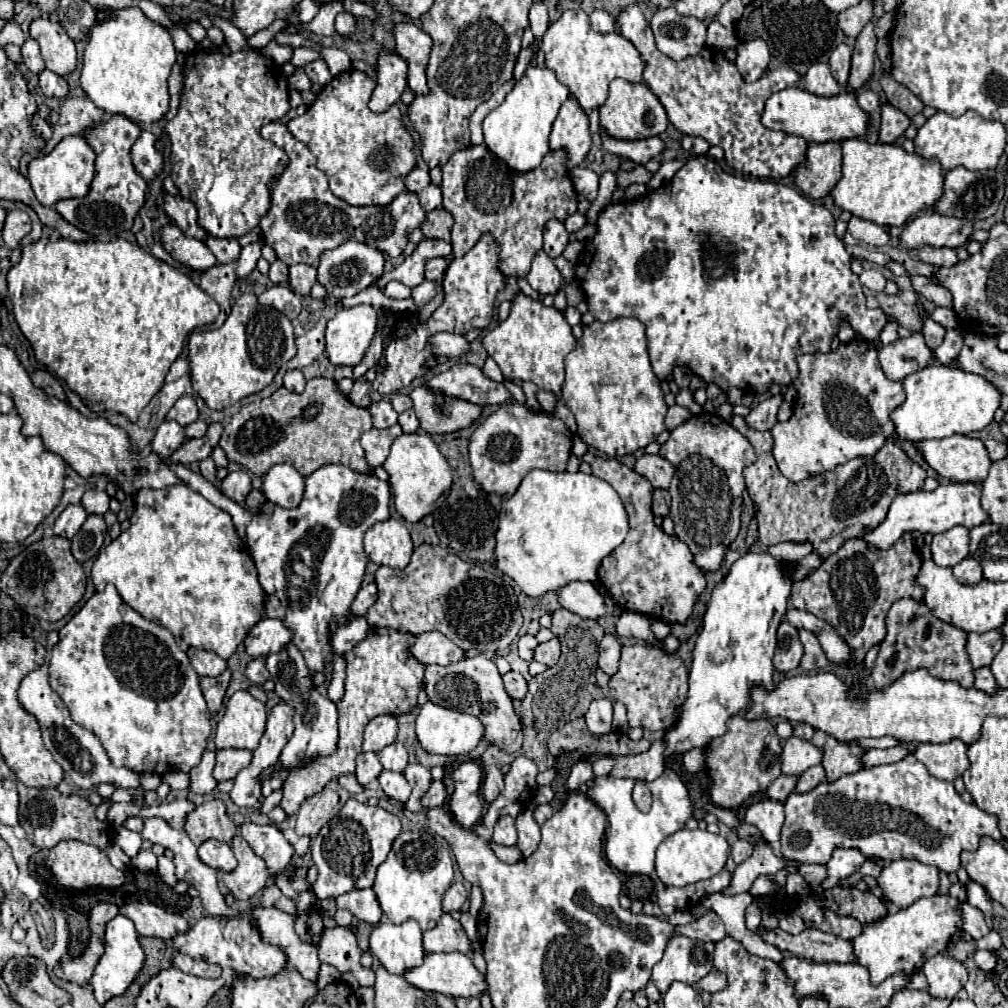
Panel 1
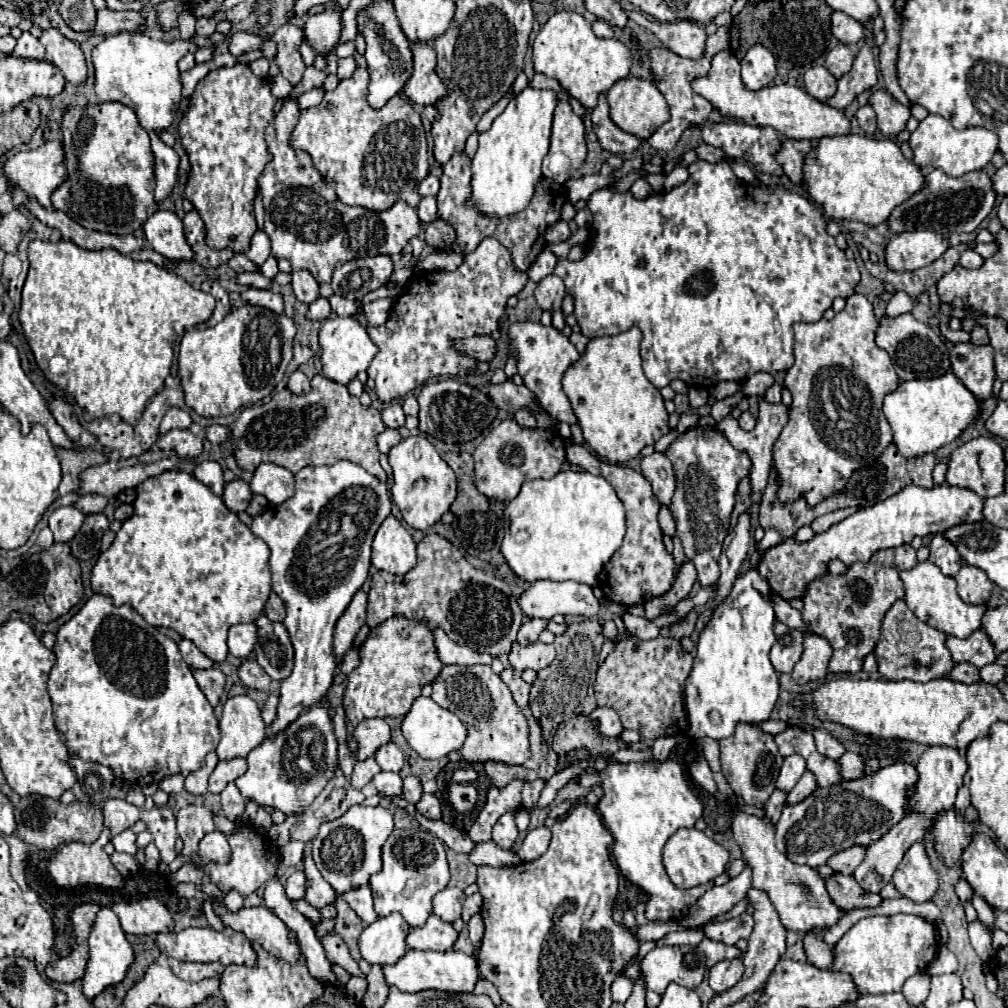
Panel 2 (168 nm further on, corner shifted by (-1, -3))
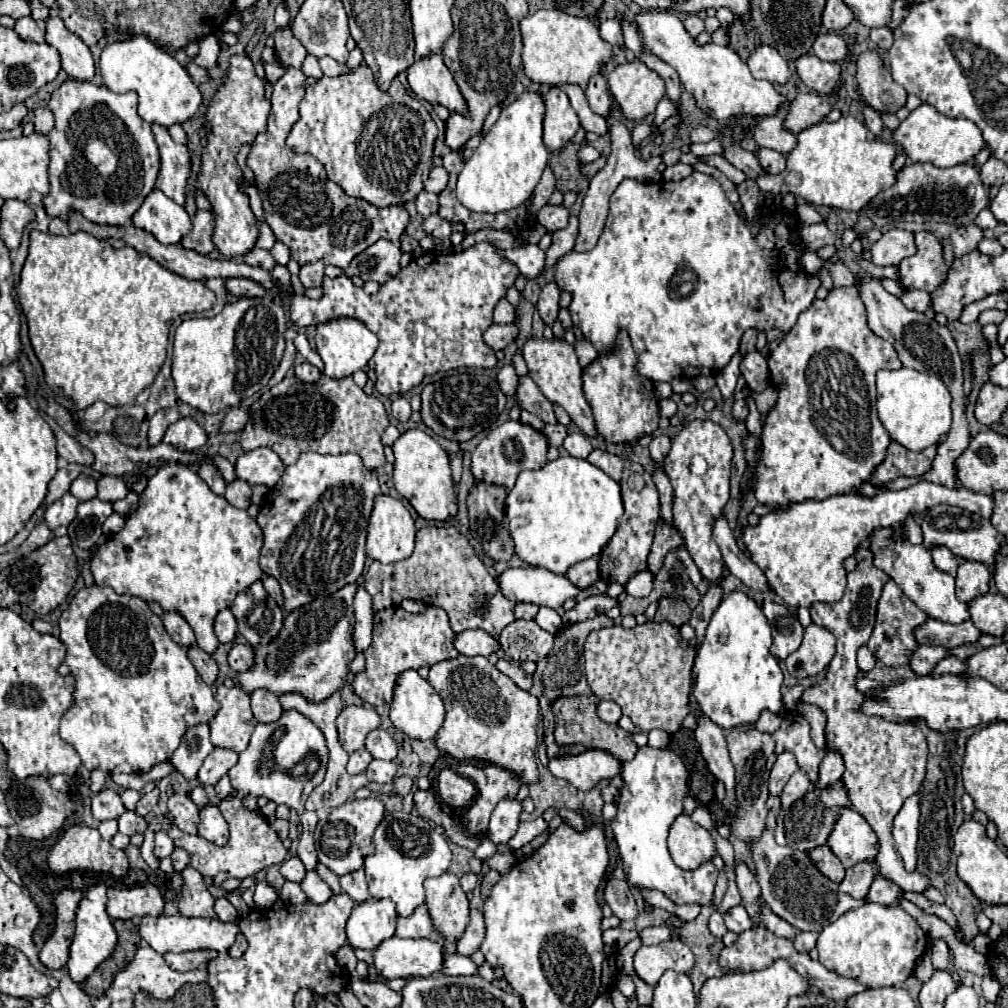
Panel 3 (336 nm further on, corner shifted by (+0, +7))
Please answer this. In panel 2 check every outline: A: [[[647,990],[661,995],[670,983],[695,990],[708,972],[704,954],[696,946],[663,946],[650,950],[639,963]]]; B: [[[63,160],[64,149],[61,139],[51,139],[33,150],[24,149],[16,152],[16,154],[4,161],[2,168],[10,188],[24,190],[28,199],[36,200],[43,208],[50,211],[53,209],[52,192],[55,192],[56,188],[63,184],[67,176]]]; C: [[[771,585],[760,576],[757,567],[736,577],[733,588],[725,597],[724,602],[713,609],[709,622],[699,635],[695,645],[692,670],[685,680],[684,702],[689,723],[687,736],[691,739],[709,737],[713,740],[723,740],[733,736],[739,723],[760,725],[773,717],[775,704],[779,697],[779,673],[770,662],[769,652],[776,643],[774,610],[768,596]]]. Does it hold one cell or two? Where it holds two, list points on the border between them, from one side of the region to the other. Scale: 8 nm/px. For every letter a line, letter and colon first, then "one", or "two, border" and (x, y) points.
A: one
B: one
C: one

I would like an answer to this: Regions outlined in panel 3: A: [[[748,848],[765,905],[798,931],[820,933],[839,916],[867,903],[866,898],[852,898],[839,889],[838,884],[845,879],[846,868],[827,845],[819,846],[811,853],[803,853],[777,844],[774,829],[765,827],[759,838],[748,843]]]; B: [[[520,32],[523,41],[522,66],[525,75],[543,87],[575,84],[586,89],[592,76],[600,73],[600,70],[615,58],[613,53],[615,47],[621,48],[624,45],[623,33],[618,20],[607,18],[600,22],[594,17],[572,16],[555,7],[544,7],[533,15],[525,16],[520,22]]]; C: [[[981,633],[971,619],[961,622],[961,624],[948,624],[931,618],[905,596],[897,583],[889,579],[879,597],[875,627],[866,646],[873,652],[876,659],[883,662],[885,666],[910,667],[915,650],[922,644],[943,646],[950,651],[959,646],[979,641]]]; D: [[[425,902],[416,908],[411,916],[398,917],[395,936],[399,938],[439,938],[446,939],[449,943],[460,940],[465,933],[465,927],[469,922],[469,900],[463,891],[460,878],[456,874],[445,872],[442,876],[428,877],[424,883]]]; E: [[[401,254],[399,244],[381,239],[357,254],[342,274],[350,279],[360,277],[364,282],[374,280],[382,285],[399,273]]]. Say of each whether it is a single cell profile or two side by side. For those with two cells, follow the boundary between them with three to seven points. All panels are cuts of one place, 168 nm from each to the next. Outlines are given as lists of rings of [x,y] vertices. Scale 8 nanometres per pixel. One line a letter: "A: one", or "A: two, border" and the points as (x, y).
A: two, border (809, 853), (808, 855), (812, 862), (837, 884)
B: two, border (598, 21), (599, 34), (615, 46)
C: two, border (929, 616), (914, 632), (914, 637), (920, 644)
D: two, border (424, 902), (431, 919), (437, 935)
E: one

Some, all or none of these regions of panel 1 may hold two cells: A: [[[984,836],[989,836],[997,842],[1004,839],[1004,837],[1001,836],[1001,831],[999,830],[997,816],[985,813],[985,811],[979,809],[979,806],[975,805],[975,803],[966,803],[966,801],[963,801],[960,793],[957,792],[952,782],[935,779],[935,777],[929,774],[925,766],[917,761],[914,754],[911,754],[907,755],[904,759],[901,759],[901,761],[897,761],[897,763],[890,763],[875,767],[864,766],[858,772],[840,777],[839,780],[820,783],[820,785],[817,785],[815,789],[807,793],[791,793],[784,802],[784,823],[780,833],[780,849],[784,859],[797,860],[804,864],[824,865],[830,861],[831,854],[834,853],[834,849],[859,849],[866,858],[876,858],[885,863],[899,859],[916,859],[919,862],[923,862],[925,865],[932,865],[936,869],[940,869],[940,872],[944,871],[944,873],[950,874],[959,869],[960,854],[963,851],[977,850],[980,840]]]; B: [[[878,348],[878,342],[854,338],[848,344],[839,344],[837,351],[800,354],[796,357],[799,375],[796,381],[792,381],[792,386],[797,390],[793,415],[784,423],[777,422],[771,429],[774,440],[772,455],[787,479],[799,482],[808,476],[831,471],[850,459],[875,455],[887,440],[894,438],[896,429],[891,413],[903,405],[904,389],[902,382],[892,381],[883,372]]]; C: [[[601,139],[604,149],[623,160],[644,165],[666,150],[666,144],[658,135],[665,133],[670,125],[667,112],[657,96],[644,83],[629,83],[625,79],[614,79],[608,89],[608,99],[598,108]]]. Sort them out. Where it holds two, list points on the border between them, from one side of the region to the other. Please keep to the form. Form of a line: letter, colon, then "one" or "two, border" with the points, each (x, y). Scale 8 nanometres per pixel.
A: one
B: one
C: two, border (601, 130), (621, 140), (636, 140), (657, 136)

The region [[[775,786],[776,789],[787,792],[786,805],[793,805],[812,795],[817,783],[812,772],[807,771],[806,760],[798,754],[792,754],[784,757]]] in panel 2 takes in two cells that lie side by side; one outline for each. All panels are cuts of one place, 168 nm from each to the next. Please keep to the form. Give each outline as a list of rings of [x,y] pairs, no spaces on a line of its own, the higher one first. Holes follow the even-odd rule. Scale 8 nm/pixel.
[[[792,754],[792,756],[784,757],[784,761],[780,767],[779,776],[776,777],[776,789],[790,792],[806,771],[806,760],[804,760],[802,756]]]
[[[804,772],[804,775],[800,777],[794,788],[787,792],[786,805],[798,804],[801,800],[805,800],[812,795],[812,792],[816,791],[816,787],[816,778],[812,775],[812,772]]]

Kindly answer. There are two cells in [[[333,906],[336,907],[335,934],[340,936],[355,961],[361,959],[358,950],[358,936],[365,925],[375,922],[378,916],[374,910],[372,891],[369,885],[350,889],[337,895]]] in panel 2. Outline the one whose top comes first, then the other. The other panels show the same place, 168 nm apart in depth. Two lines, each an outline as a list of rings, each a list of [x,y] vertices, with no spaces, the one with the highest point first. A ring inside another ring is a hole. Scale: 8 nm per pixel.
[[[369,885],[350,889],[350,891],[344,892],[341,898],[358,914],[365,925],[375,922],[378,918],[374,910],[372,891]]]
[[[341,895],[336,896],[333,906],[336,907],[337,912],[335,917],[335,934],[344,940],[352,958],[355,961],[359,961],[361,954],[360,950],[358,950],[358,936],[360,936],[363,928],[365,928],[365,923],[350,908],[347,902],[341,898]]]

